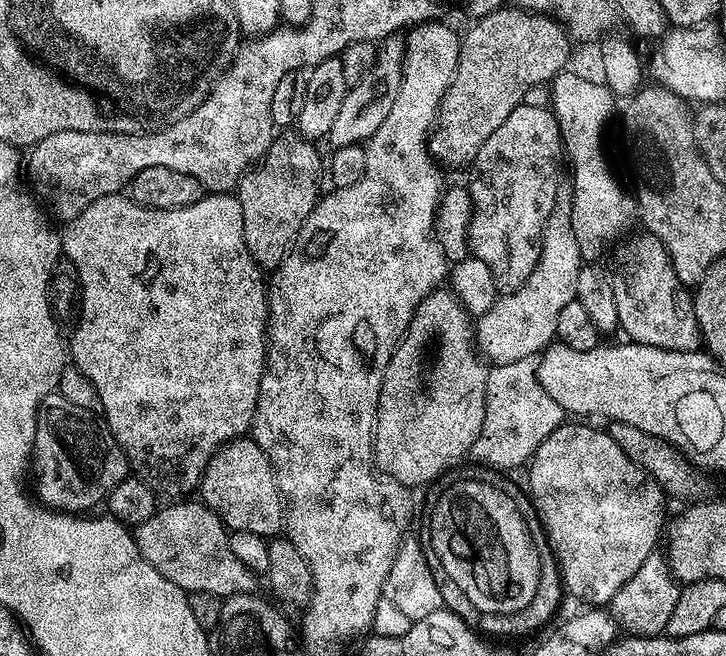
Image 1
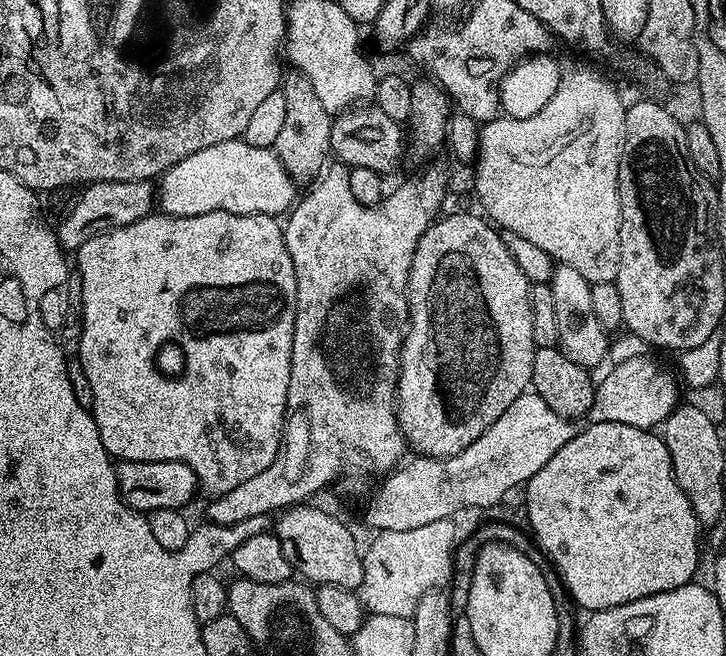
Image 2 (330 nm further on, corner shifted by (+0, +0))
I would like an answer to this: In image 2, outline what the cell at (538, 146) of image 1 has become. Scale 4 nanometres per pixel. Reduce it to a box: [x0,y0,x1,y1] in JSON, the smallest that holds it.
[550,267,610,370]

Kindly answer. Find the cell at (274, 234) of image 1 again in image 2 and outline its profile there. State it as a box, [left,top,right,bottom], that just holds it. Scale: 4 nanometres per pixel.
[274,74,333,182]

